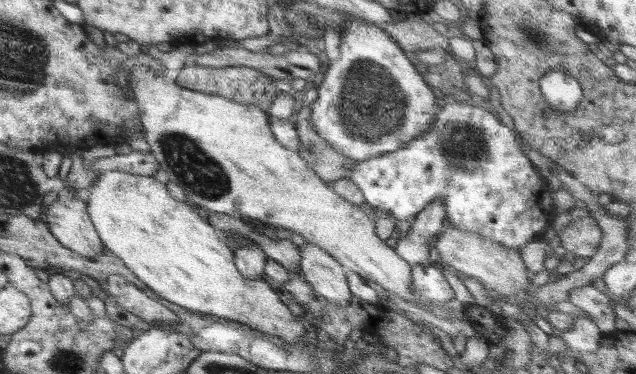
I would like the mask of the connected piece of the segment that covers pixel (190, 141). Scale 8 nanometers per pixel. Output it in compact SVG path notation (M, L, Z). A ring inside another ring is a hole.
M145 66L129 71L127 80L140 110L140 124L144 128L143 135L150 145L150 151L162 171L168 175L169 181L182 187L187 197L186 203L216 213L246 216L278 228L290 229L328 252L346 270L371 279L385 290L419 305L412 290L411 265L376 235L374 219L368 218L362 208L334 192L330 185L307 167L299 153L278 143L270 130L268 112L254 105L235 103L218 95L167 83L163 75L156 75Z

